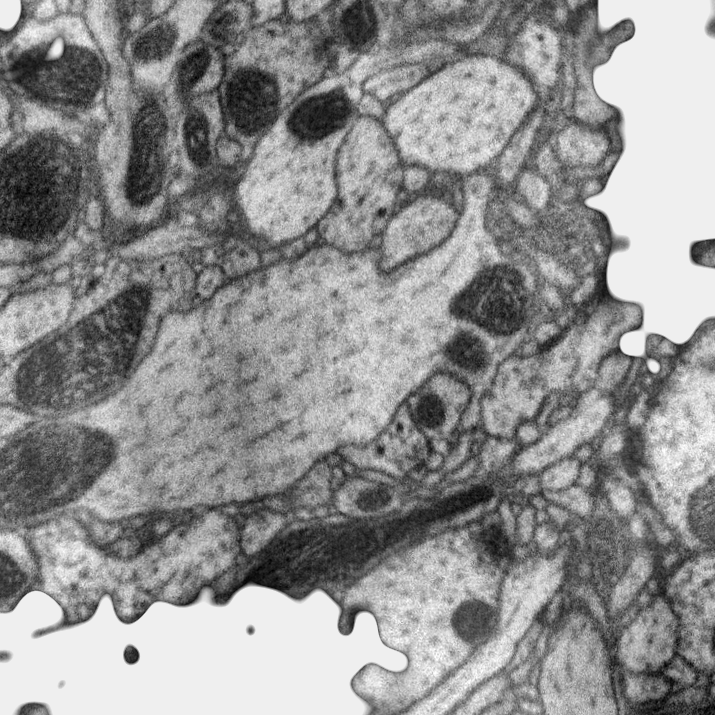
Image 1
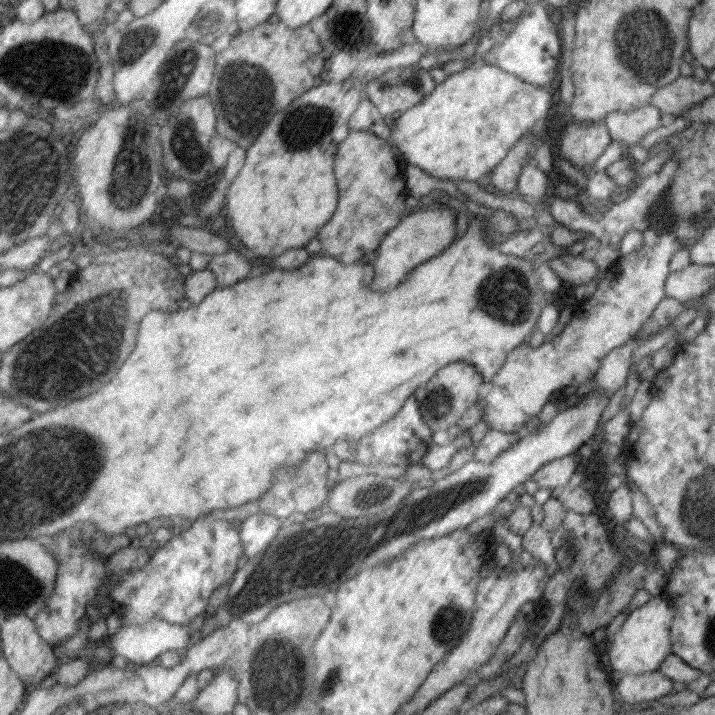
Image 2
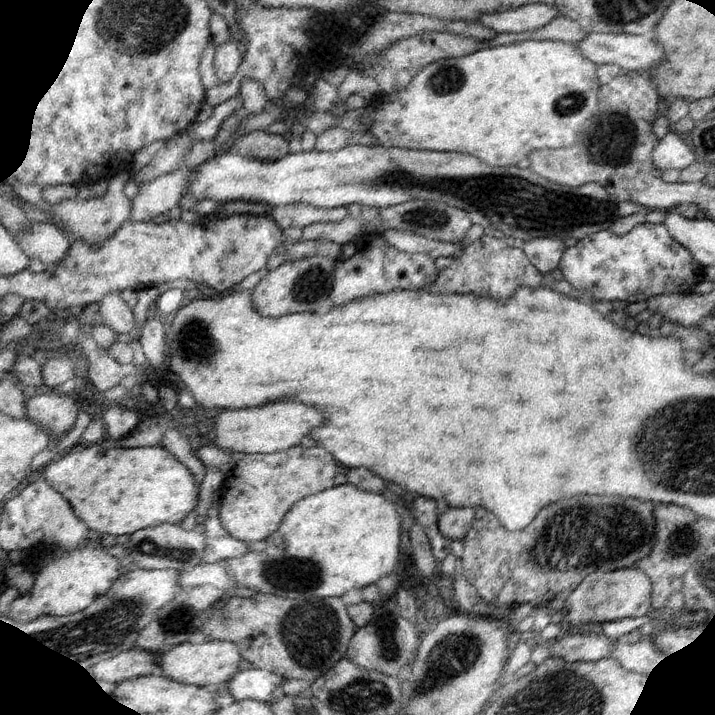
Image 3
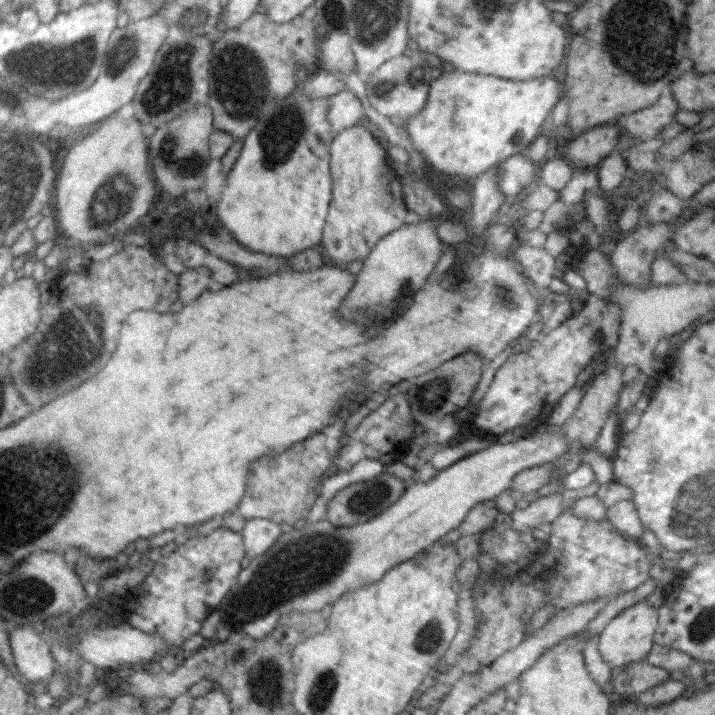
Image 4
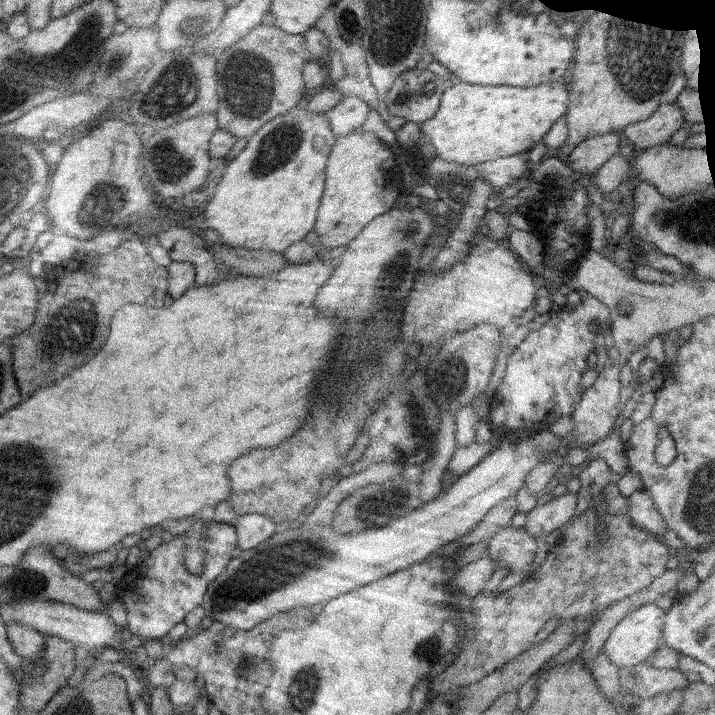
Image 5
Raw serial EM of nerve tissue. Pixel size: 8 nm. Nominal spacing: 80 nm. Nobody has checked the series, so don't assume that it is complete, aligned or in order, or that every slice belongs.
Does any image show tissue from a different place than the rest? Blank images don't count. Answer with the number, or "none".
none

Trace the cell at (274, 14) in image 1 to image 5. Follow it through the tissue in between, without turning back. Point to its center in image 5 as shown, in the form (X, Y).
(241, 20)

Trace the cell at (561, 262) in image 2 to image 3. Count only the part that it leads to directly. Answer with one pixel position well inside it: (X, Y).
(115, 313)

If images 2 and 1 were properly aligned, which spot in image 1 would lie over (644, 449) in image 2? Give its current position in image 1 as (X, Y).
(647, 455)

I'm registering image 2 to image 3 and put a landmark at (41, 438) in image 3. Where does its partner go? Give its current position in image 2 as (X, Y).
(579, 117)

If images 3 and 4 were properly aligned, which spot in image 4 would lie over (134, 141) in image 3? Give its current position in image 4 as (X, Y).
(655, 411)

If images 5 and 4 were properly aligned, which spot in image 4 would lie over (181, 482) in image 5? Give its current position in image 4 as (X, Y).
(187, 489)

